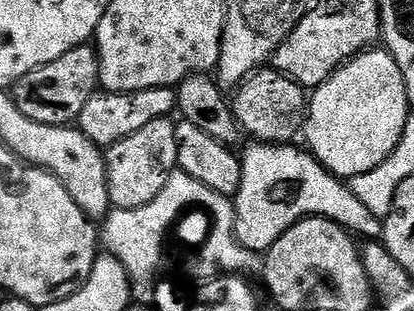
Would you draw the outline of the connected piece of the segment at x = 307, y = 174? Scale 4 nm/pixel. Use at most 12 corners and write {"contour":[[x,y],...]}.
{"contour":[[250,142],[237,238],[264,253],[301,219],[377,237],[371,213],[312,151]]}

